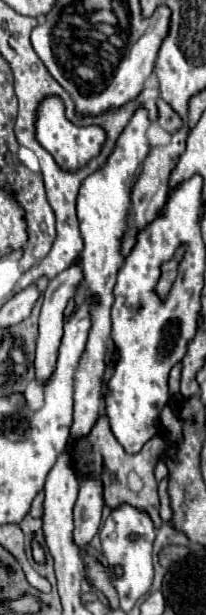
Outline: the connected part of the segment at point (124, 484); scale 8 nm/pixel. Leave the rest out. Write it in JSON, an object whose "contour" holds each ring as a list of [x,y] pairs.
{"contour":[[[107,414],[99,416],[99,420],[95,422],[95,426],[91,428],[91,432],[87,436],[81,436],[75,442],[69,442],[71,466],[77,470],[79,482],[83,482],[85,478],[97,478],[103,486],[103,502],[107,508],[115,510],[123,504],[129,504],[129,506],[149,514],[155,528],[161,526],[161,518],[159,518],[157,480],[155,480],[153,470],[155,470],[155,464],[161,458],[163,450],[165,450],[165,440],[157,434],[137,454],[125,452],[109,428]]]}

